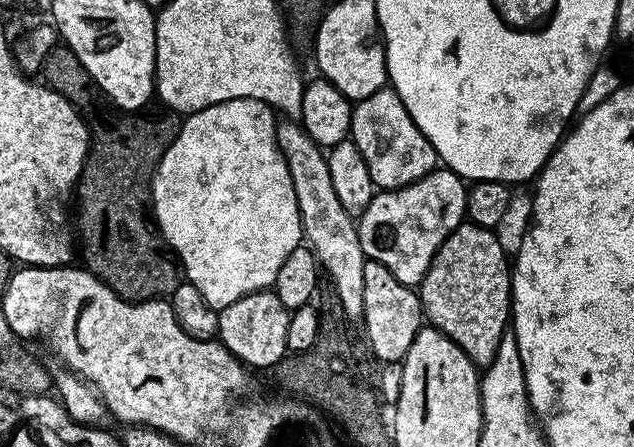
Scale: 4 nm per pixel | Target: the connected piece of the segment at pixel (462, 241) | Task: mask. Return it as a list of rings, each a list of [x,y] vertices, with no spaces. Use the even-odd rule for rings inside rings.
[[[488,226],[455,227],[435,252],[419,287],[424,321],[455,340],[478,368],[495,360],[499,340],[511,322],[511,258],[505,255],[500,240],[493,234],[496,233]]]

